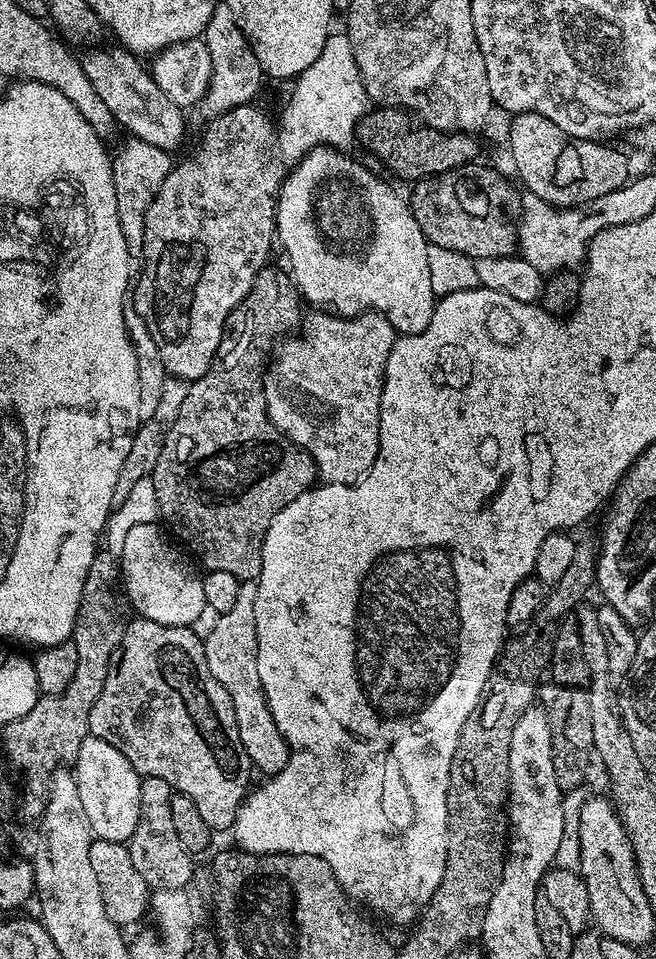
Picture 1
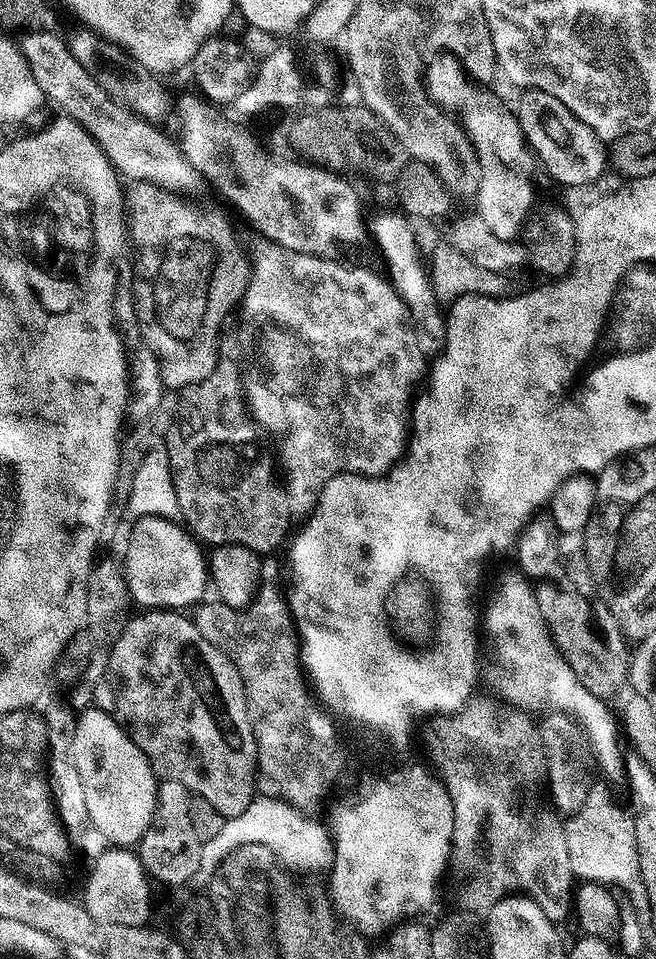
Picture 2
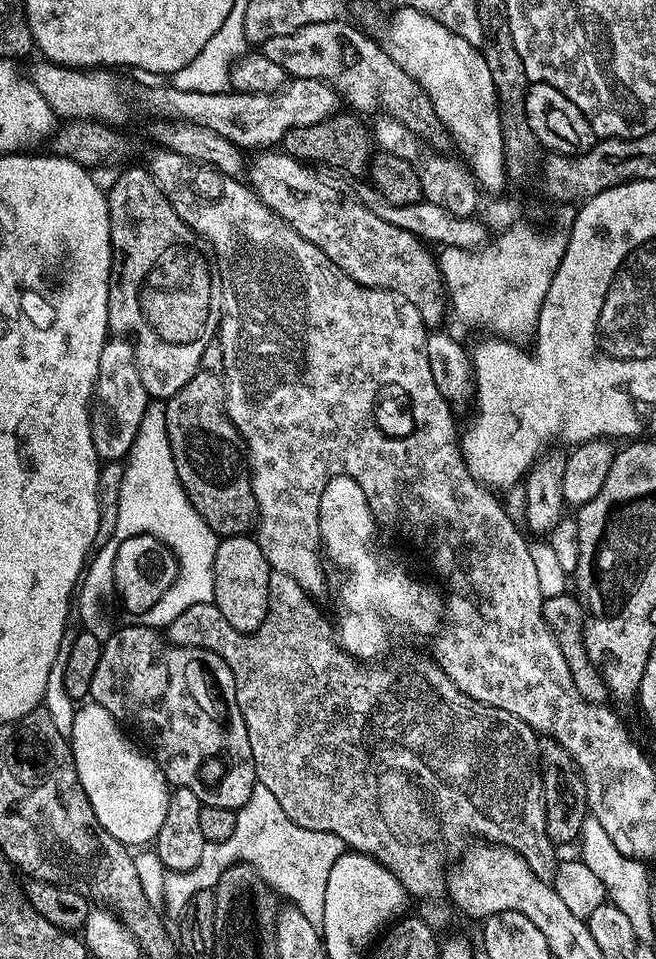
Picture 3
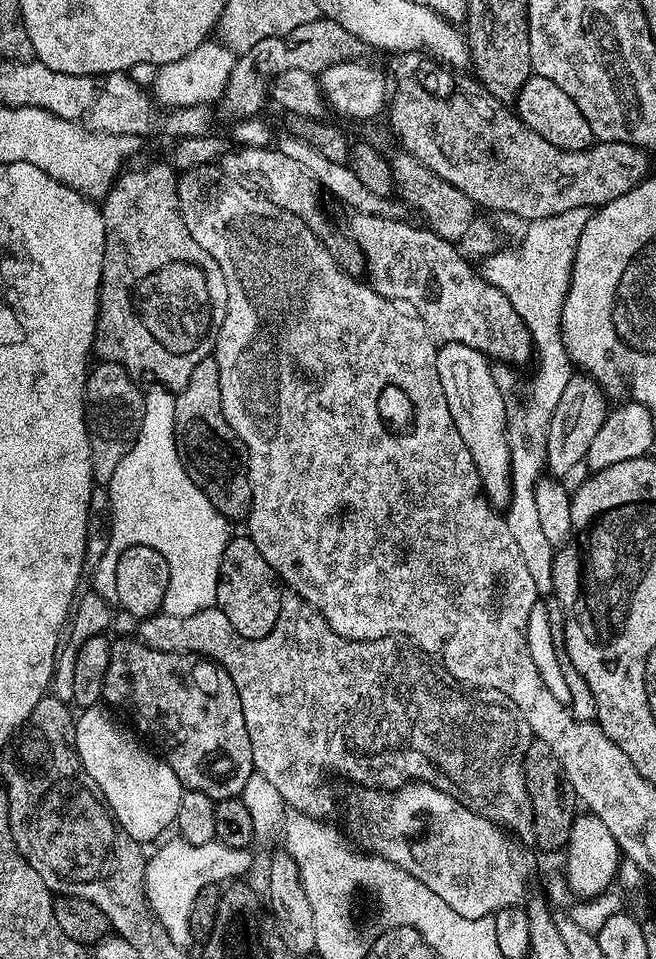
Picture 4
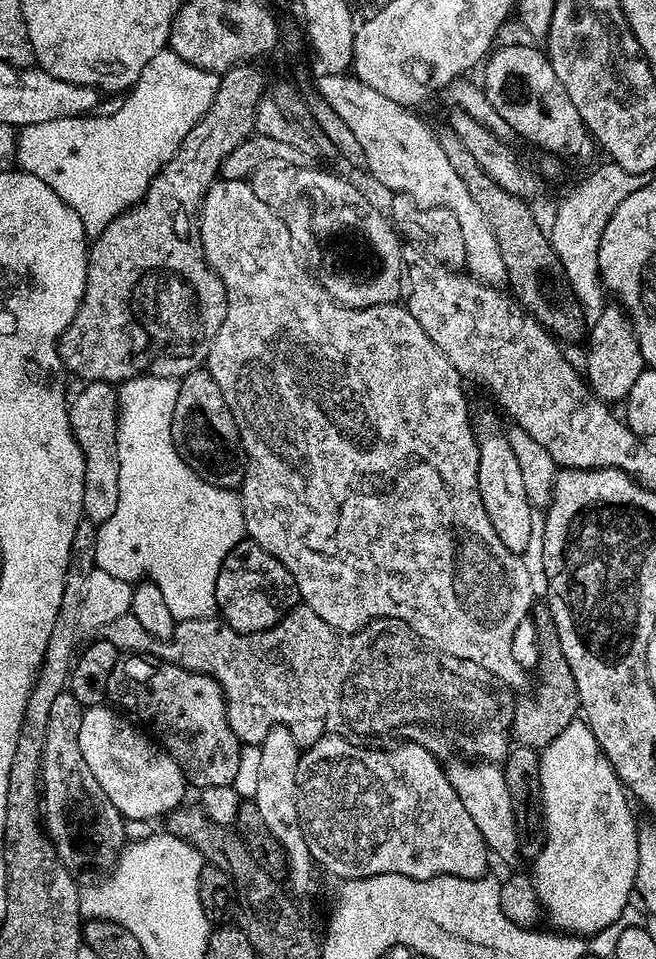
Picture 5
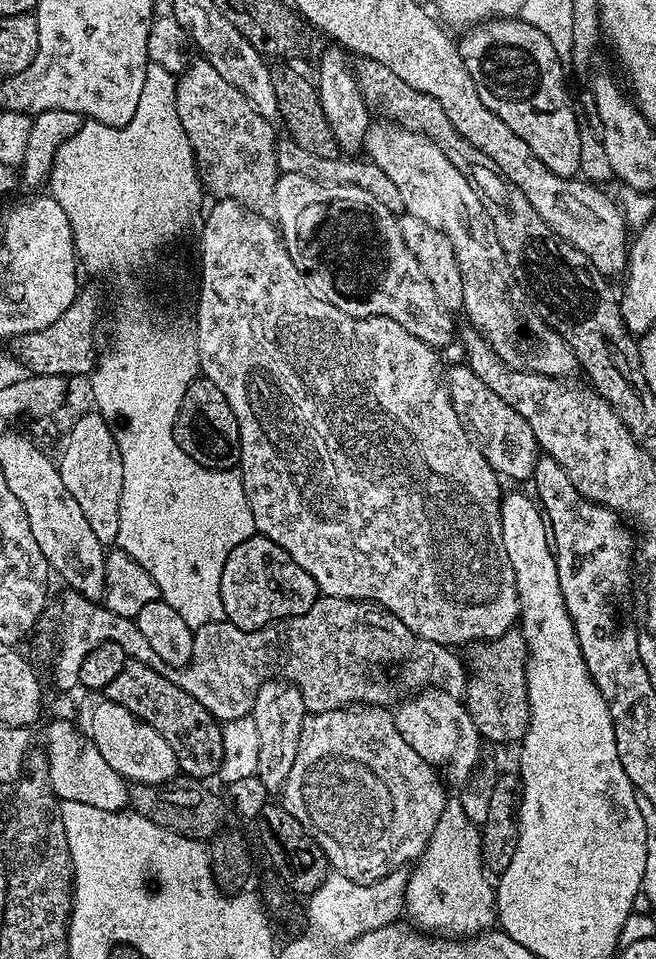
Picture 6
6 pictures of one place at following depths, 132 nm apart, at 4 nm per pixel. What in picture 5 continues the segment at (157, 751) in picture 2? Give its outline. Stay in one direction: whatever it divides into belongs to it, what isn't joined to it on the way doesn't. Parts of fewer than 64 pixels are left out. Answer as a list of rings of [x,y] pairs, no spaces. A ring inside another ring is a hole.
[[[128,654],[116,663],[114,674],[110,674],[107,699],[117,709],[123,710],[129,717],[139,721],[145,729],[150,730],[151,735],[181,768],[185,781],[192,788],[203,790],[210,786],[234,784],[242,745],[230,726],[228,702],[224,699],[223,690],[216,685],[214,677],[201,672],[191,672],[189,668],[159,660],[156,656]]]

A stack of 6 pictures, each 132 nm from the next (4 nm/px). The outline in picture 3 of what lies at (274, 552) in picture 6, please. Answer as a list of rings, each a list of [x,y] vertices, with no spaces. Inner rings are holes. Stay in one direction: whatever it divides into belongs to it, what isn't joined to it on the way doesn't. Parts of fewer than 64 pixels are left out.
[[[255,535],[225,536],[220,540],[218,550],[214,554],[214,598],[212,603],[234,626],[234,630],[250,633],[258,630],[266,618],[268,595],[270,594],[270,574],[272,567],[266,562],[266,554],[262,554],[262,546]]]

